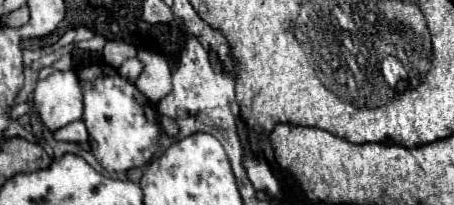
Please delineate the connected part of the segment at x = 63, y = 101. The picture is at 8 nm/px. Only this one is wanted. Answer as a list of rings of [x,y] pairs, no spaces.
[[[57,70],[39,80],[33,94],[35,108],[47,128],[63,128],[83,114],[83,96],[73,70]]]

